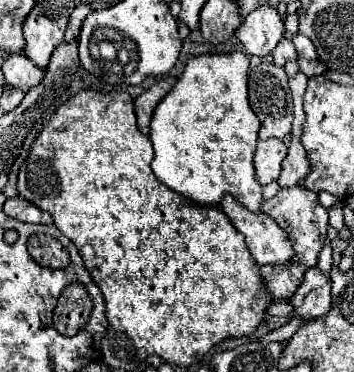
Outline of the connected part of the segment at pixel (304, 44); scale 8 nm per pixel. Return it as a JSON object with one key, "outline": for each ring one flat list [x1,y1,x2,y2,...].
{"outline":[[296,33,292,43,296,45,296,51,298,51,300,59,308,59,308,61,316,61,318,59,316,57,316,49,314,49,314,45,312,45,312,41,308,37,302,37,300,33]]}

